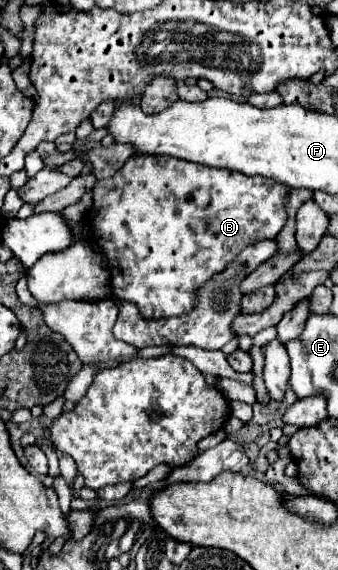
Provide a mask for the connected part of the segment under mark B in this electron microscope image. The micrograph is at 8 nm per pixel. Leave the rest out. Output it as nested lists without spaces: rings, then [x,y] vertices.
[[[132,156],[126,160],[126,164],[108,180],[100,180],[94,184],[94,210],[92,210],[92,238],[94,244],[102,248],[102,252],[108,256],[110,270],[112,270],[112,290],[118,298],[134,302],[144,318],[168,318],[168,316],[180,316],[192,310],[196,302],[196,288],[202,286],[202,282],[208,282],[212,274],[218,274],[218,270],[224,270],[240,250],[244,250],[250,244],[256,244],[260,240],[276,240],[280,230],[286,226],[288,214],[286,214],[286,198],[290,188],[282,182],[274,182],[272,178],[246,178],[246,174],[234,174],[232,170],[210,170],[208,166],[198,166],[192,162],[182,162],[180,158],[162,158],[162,156]]]

